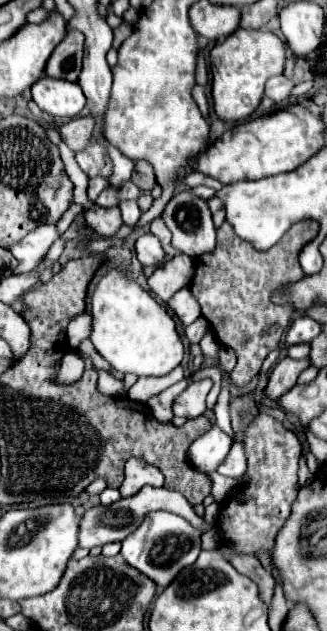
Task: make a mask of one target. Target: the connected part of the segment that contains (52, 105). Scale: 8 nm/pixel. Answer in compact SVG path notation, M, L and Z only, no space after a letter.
M46 75L34 83L32 99L44 113L54 117L76 117L86 105L86 97L78 83Z

